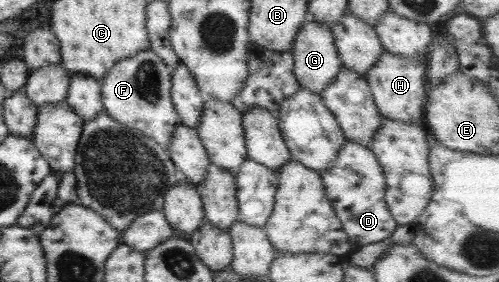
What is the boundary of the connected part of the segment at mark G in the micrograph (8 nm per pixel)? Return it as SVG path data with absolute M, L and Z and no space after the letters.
M308 17L297 32L292 45L294 59L293 73L300 87L304 87L313 93L320 94L335 79L342 70L342 63L335 47L335 38L330 26L325 23L317 23L314 18Z

